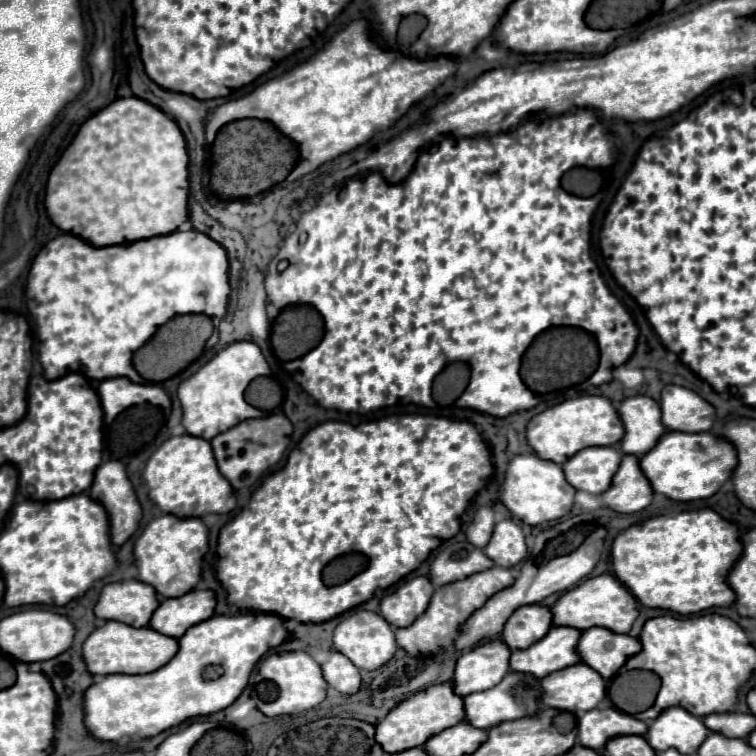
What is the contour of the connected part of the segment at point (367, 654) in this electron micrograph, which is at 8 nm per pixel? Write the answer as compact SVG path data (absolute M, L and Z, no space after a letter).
M358 610L352 616L344 618L336 626L336 630L334 630L334 648L338 652L342 652L346 658L350 658L350 662L354 666L364 668L364 670L376 670L394 656L398 644L396 644L392 626L386 624L386 620L382 620L382 616L378 616L376 612Z

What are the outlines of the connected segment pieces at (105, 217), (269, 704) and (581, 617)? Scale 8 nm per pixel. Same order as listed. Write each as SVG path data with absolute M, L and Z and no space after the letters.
M132 96L114 100L80 126L72 144L50 172L46 212L60 230L102 248L174 232L186 222L186 198L188 154L180 128L160 108Z
M276 652L270 654L262 666L258 668L260 682L256 684L258 692L258 710L266 716L282 716L282 714L300 714L314 706L318 706L326 698L326 680L322 676L320 664L306 652Z
M600 574L596 578L588 578L578 586L570 588L550 606L550 612L552 612L554 626L568 626L576 630L588 630L600 626L618 634L628 634L632 622L638 616L634 596L612 574Z

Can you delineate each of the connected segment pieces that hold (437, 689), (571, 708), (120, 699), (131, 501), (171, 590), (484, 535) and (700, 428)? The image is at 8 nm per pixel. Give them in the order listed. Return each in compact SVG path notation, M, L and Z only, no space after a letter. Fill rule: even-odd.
M434 684L428 686L422 692L416 692L414 696L402 700L378 726L376 726L376 742L382 746L384 752L394 754L394 752L404 752L416 746L424 746L424 742L450 728L456 726L458 722L464 720L464 704L462 698L454 694L450 684Z
M574 664L552 672L540 680L540 686L540 704L566 712L588 712L606 696L602 676L586 668L586 664Z
M240 612L236 616L212 616L188 628L178 640L178 652L162 668L140 676L110 674L92 684L84 692L82 704L86 730L100 742L152 738L188 718L208 716L228 708L242 694L256 662L288 638L282 622L274 614ZM210 664L224 664L224 674L206 682L202 680L202 670Z
M116 460L102 464L96 470L96 476L94 476L94 482L92 482L92 488L90 488L88 494L90 494L92 500L98 500L106 508L106 514L108 514L108 520L110 520L110 540L112 540L112 546L120 548L134 534L134 530L138 526L138 520L142 516L138 498L136 498L136 494L132 490L132 484L130 484L128 476L126 476L124 464L116 462Z
M164 514L154 518L134 544L134 562L142 582L150 584L162 598L178 598L200 582L200 562L208 550L208 528L200 518L176 518Z
M480 506L474 514L472 524L466 530L466 538L476 548L484 548L492 536L492 530L494 530L494 512L488 506Z
M668 384L662 390L662 424L678 432L708 432L714 424L714 408L696 392Z

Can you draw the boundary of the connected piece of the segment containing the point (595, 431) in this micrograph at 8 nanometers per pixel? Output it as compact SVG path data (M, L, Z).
M580 396L564 400L562 404L556 404L534 416L526 426L526 440L536 456L556 464L566 462L570 456L588 446L616 446L622 436L624 428L620 418L610 400L602 396Z

